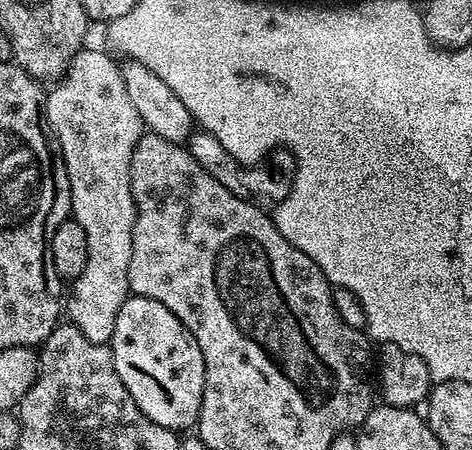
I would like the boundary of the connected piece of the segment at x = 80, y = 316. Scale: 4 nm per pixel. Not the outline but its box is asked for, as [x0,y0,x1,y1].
[45,52,143,344]

